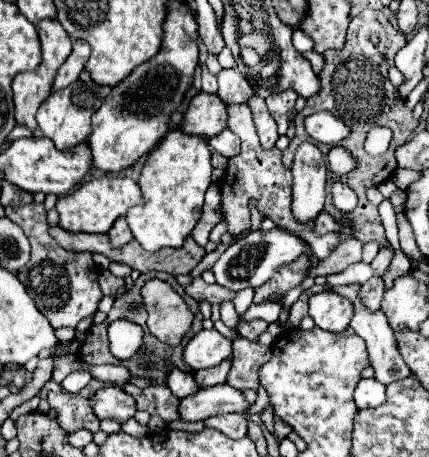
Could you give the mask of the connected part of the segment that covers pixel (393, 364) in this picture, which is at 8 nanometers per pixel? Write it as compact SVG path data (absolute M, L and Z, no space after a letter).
M353 284L353 286L335 286L333 288L333 292L337 292L337 294L341 294L341 296L345 296L345 298L349 298L349 300L353 300L353 304L355 304L355 316L353 316L353 320L351 320L351 328L365 340L365 344L367 344L367 352L369 352L369 364L371 364L371 368L375 370L375 374L373 374L373 378L377 380L377 382L381 382L381 384L391 384L391 382L395 382L395 380L401 380L401 378L405 378L405 376L409 376L409 366L403 362L403 358L401 358L401 354L399 354L399 350L397 350L397 342L395 342L395 336L393 336L393 330L389 328L389 322L387 322L387 318L385 318L385 314L379 310L379 312L369 312L363 304L361 304L361 298L359 298L359 284Z

